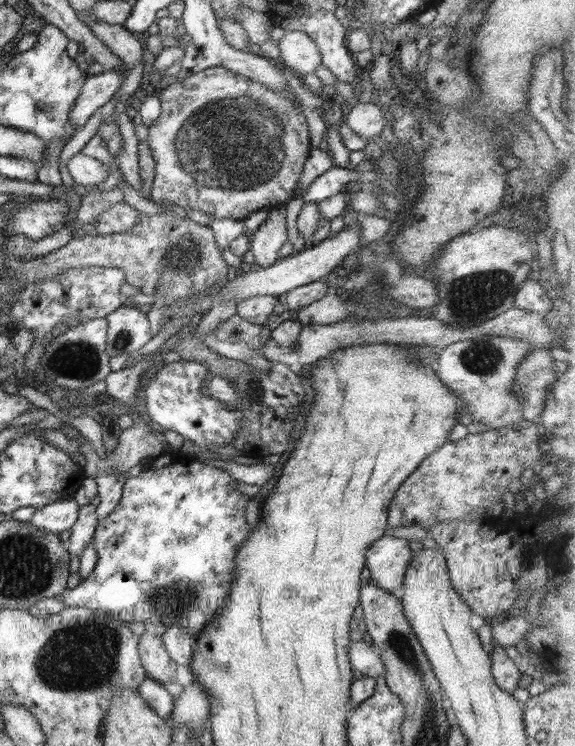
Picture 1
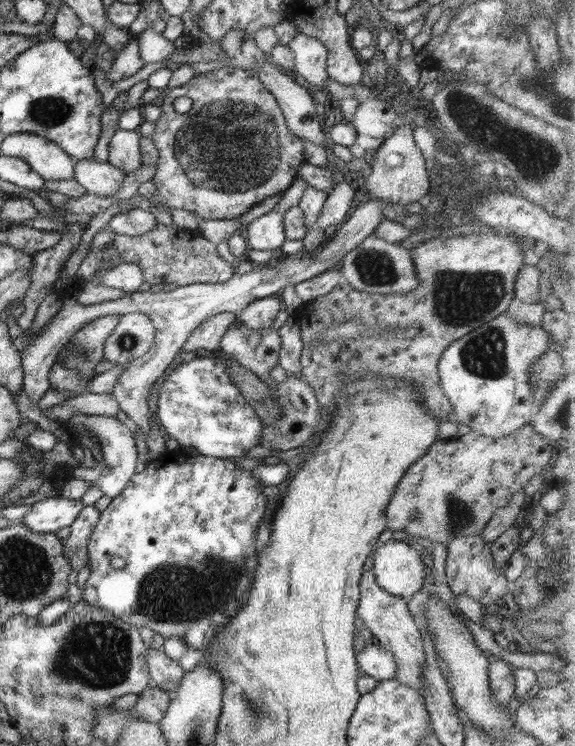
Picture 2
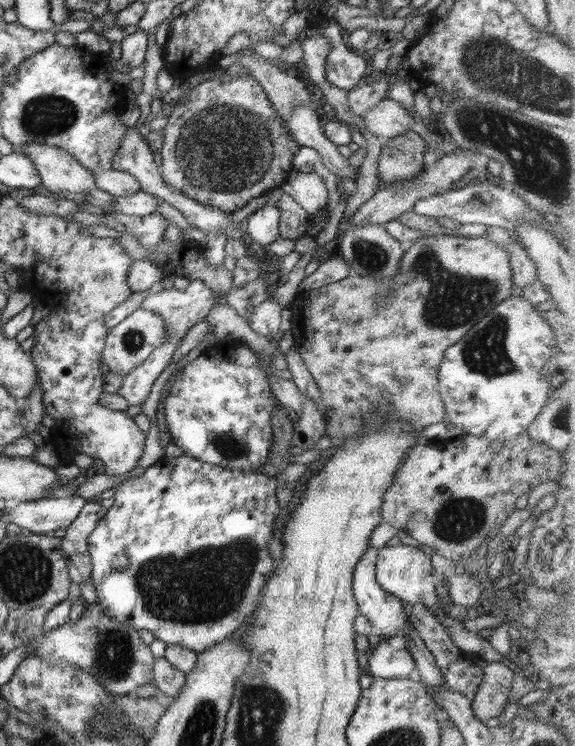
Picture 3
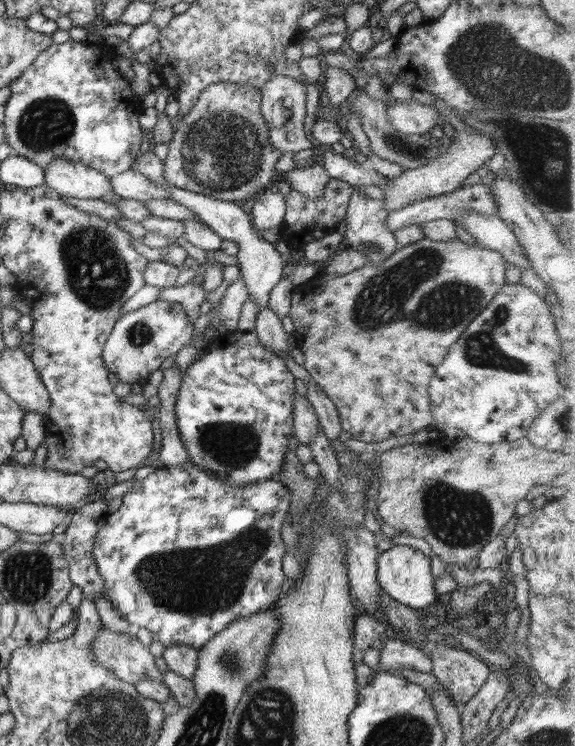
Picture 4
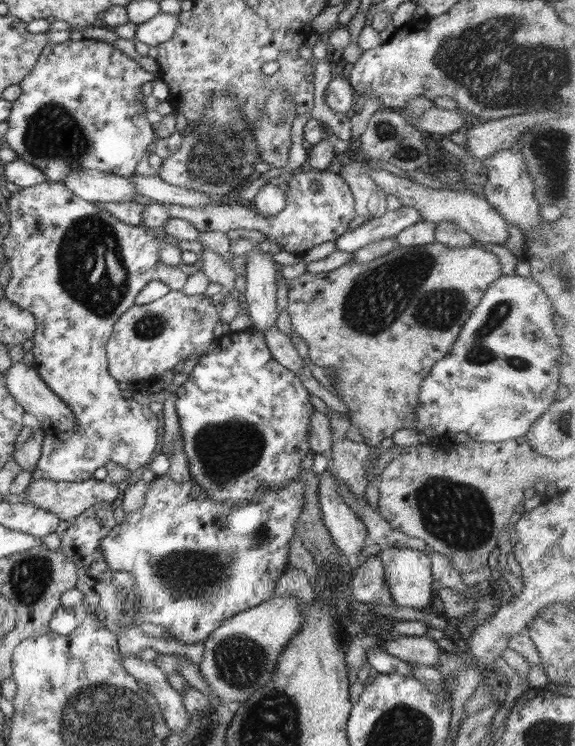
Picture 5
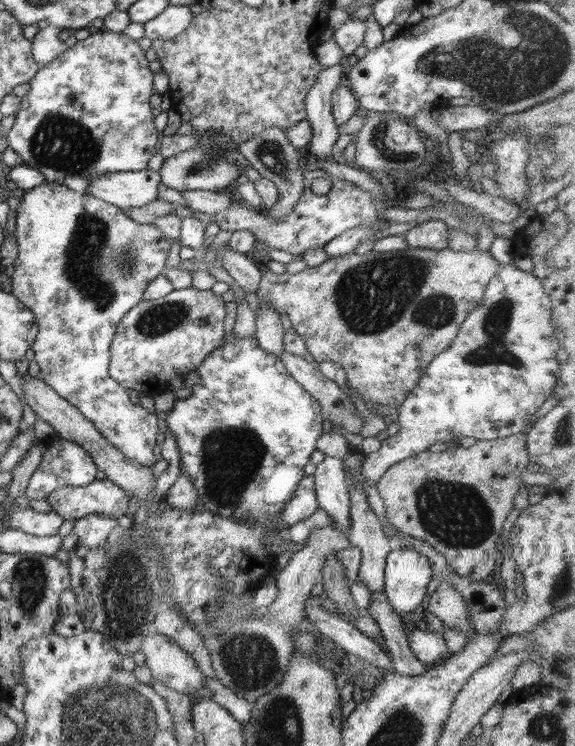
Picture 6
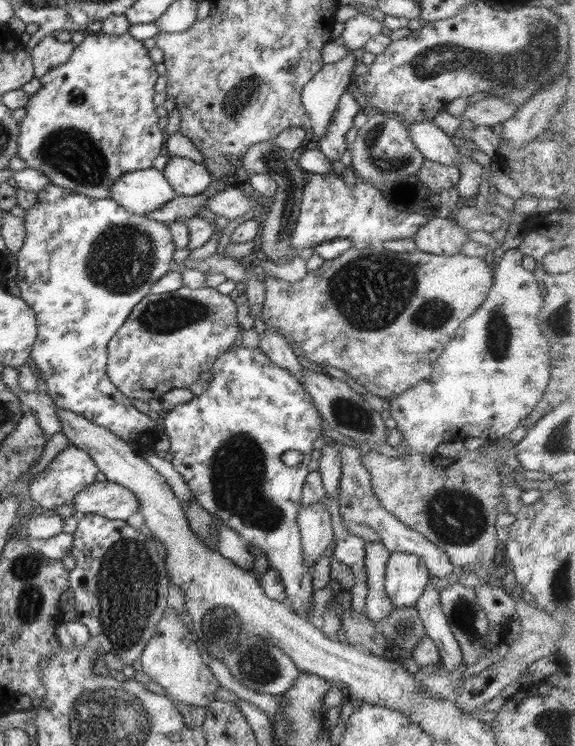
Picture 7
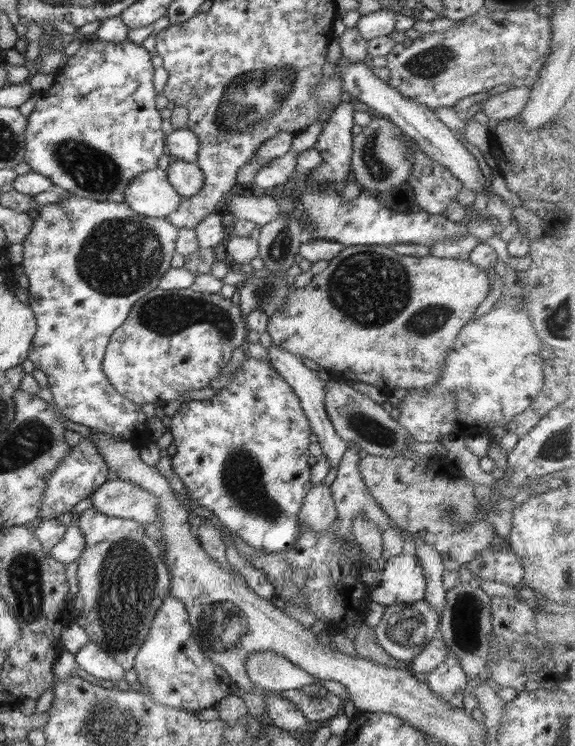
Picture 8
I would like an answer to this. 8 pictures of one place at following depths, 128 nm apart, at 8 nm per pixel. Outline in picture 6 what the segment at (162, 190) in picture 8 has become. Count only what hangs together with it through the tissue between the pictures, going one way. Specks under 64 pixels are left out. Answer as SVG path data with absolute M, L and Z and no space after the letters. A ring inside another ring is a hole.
M145 169L139 172L112 172L91 178L87 194L107 201L122 211L142 208L159 199L159 172Z

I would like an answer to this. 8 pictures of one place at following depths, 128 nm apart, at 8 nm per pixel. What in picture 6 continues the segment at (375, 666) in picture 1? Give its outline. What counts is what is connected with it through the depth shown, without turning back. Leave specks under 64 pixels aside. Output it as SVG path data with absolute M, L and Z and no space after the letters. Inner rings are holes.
M415 629L409 633L407 644L415 658L426 666L438 663L448 655L448 648L443 636L436 632Z

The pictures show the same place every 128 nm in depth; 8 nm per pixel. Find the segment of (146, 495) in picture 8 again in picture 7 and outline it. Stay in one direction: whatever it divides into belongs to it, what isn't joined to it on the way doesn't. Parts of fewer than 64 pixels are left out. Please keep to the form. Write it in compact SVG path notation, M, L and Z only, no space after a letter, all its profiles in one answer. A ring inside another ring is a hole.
M108 479L84 487L71 504L76 508L77 516L99 514L108 520L122 521L126 521L140 508L140 500L134 492Z

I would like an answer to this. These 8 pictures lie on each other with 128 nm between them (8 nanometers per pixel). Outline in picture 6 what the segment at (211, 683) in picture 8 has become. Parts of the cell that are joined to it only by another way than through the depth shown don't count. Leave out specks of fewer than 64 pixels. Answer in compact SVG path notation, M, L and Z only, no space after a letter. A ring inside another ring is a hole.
M158 634L147 637L140 644L139 651L145 654L145 666L152 671L152 680L188 695L191 704L200 699L196 691L204 687L206 677L190 654L173 644L166 636Z

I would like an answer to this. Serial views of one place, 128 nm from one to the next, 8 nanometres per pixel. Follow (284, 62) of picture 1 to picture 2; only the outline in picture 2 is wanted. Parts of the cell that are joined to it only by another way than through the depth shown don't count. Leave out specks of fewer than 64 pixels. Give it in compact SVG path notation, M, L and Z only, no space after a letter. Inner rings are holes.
M297 33L287 44L294 54L294 66L290 71L308 87L328 92L327 48L317 38Z

